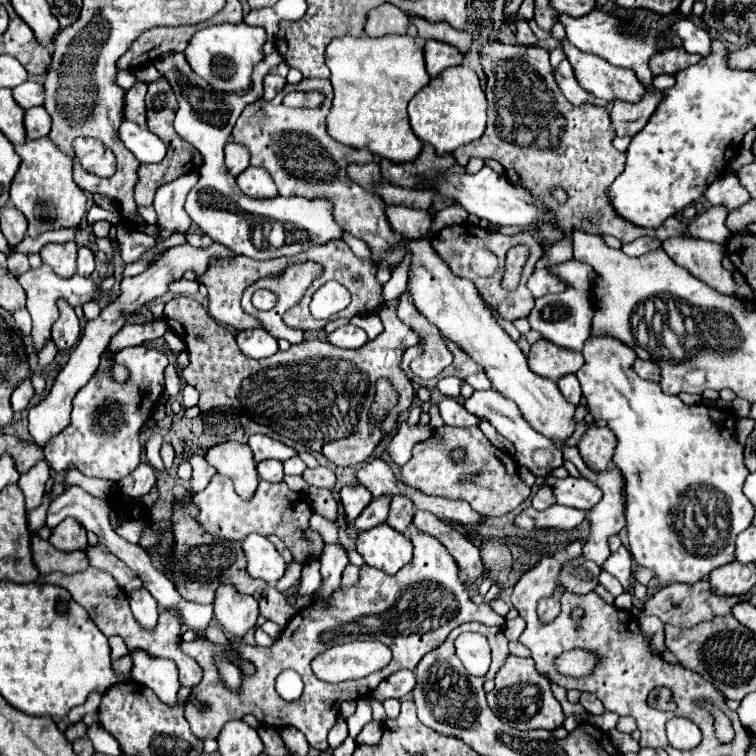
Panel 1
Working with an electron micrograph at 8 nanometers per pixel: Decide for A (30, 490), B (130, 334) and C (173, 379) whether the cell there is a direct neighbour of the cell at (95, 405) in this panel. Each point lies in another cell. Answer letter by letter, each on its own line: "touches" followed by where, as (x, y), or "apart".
A: touches (47, 462)
B: touches (130, 346)
C: touches (163, 376)

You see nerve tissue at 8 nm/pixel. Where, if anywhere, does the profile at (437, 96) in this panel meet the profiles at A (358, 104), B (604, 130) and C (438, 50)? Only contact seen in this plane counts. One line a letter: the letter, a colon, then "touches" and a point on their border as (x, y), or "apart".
A: touches (408, 114)
B: touches (485, 124)
C: touches (446, 68)

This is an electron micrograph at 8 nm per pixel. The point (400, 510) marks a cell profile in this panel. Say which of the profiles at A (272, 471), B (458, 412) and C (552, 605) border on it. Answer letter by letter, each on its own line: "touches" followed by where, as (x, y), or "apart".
A: apart
B: apart
C: apart

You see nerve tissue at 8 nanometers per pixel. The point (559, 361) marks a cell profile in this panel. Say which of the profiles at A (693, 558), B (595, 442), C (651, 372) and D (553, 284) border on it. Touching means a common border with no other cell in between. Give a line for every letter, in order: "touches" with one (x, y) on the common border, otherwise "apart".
A: touches (583, 361)
B: apart
C: apart
D: apart

